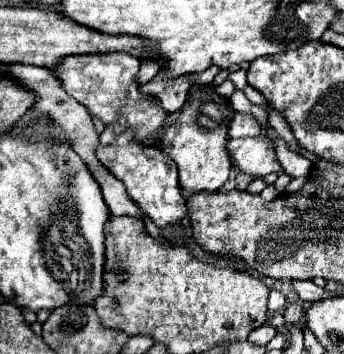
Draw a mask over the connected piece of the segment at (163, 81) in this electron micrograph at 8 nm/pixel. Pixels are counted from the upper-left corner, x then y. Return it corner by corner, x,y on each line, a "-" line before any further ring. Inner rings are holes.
210,66
202,74
186,74
186,76
178,76
178,78
166,78
160,74
160,76
154,76
154,80
150,80
148,84
144,84
140,88
140,92
146,98
156,100
166,112
176,112
186,104
188,90
192,88
192,84
194,82
212,84
218,70
220,70
218,66

